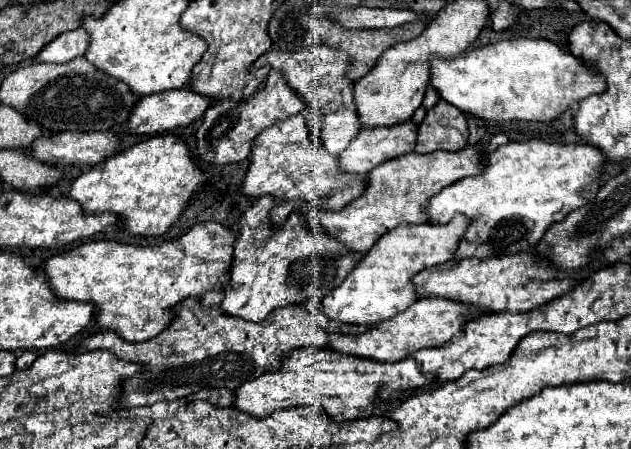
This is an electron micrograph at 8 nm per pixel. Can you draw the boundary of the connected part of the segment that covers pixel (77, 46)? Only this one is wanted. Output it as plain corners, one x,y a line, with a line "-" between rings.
78,27
74,31
66,31
60,37
56,37
54,41
50,41
40,53
38,53
38,61
42,63
68,63
74,57
84,55
88,47
88,33

